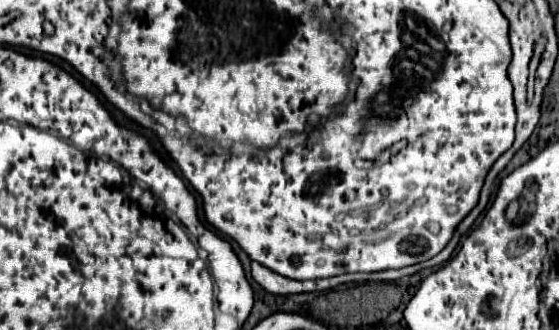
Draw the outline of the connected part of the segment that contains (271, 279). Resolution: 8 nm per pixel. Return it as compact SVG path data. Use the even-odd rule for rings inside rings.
M251 263L251 275L253 279L269 293L273 295L291 295L291 293L307 293L305 287L301 287L301 281L297 285L297 281L293 279L285 279L283 275L277 275L273 271L269 271L267 267L259 265L259 263Z

